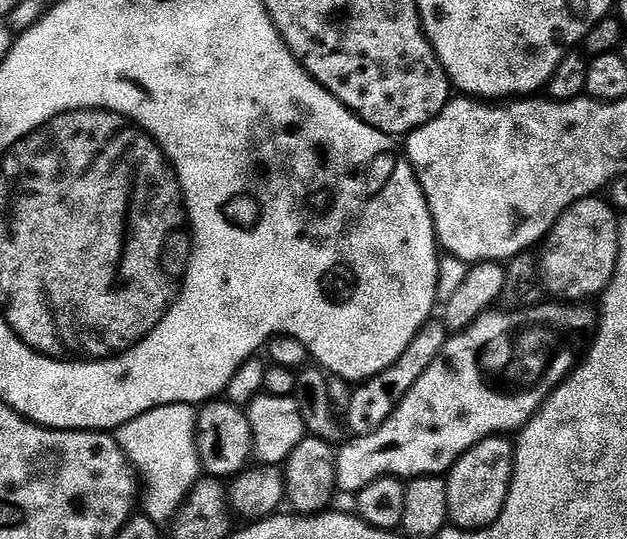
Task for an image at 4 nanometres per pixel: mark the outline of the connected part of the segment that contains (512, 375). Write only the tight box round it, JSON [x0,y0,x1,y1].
[336,302,594,494]

